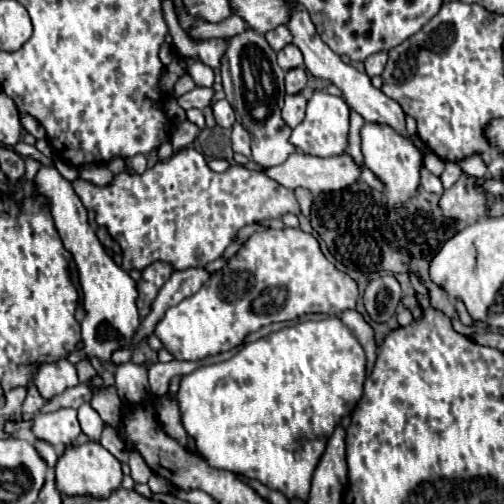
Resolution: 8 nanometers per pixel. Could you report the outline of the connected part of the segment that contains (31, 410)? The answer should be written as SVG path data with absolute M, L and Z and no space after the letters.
M30 383L30 385L28 385L28 397L26 397L24 405L22 405L22 413L24 413L24 415L34 415L42 405L44 405L44 397L38 393L36 385Z

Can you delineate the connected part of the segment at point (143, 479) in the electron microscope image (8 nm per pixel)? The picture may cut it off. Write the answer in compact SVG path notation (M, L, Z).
M130 451L129 457L128 464L131 470L131 477L137 483L146 484L153 474L152 470L146 466L146 462L141 458L142 456L137 451Z

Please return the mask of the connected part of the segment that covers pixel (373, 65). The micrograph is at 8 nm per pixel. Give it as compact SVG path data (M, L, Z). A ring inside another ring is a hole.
M374 53L372 57L368 57L368 59L364 61L364 65L366 65L366 73L368 73L370 77L374 77L374 75L382 75L386 61L388 61L388 53Z

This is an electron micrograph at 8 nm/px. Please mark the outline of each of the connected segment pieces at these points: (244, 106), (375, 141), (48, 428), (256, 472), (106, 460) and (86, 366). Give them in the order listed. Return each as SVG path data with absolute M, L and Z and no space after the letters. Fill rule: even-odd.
M244 29L244 33L226 39L220 75L226 99L236 113L236 121L250 133L254 163L262 167L284 163L284 157L296 151L290 143L292 129L280 115L284 105L284 71L276 63L276 51L268 45L264 35L256 33L254 29Z
M364 123L362 127L362 153L366 167L382 181L384 195L388 199L388 205L394 211L404 209L406 201L418 193L420 187L420 169L422 169L422 153L402 135L398 135L392 127L376 125L376 123Z
M60 409L56 413L36 415L32 433L54 447L64 447L78 439L80 423L76 417L76 409Z
M330 317L274 331L248 343L228 361L198 367L196 371L182 375L178 393L172 393L170 397L180 409L184 429L210 467L258 479L262 485L284 493L288 499L308 501L310 479L324 453L326 441L340 419L354 411L362 397L364 377L366 355L362 345L338 317Z
M86 441L82 445L70 445L70 447L66 447L64 453L58 457L58 463L56 463L54 471L56 471L56 489L62 495L108 497L122 483L120 461L108 449L104 449L96 441Z
M80 361L80 363L76 365L76 369L78 369L80 383L88 383L88 381L92 381L92 379L96 377L96 371L94 371L94 367L90 365L90 361Z

